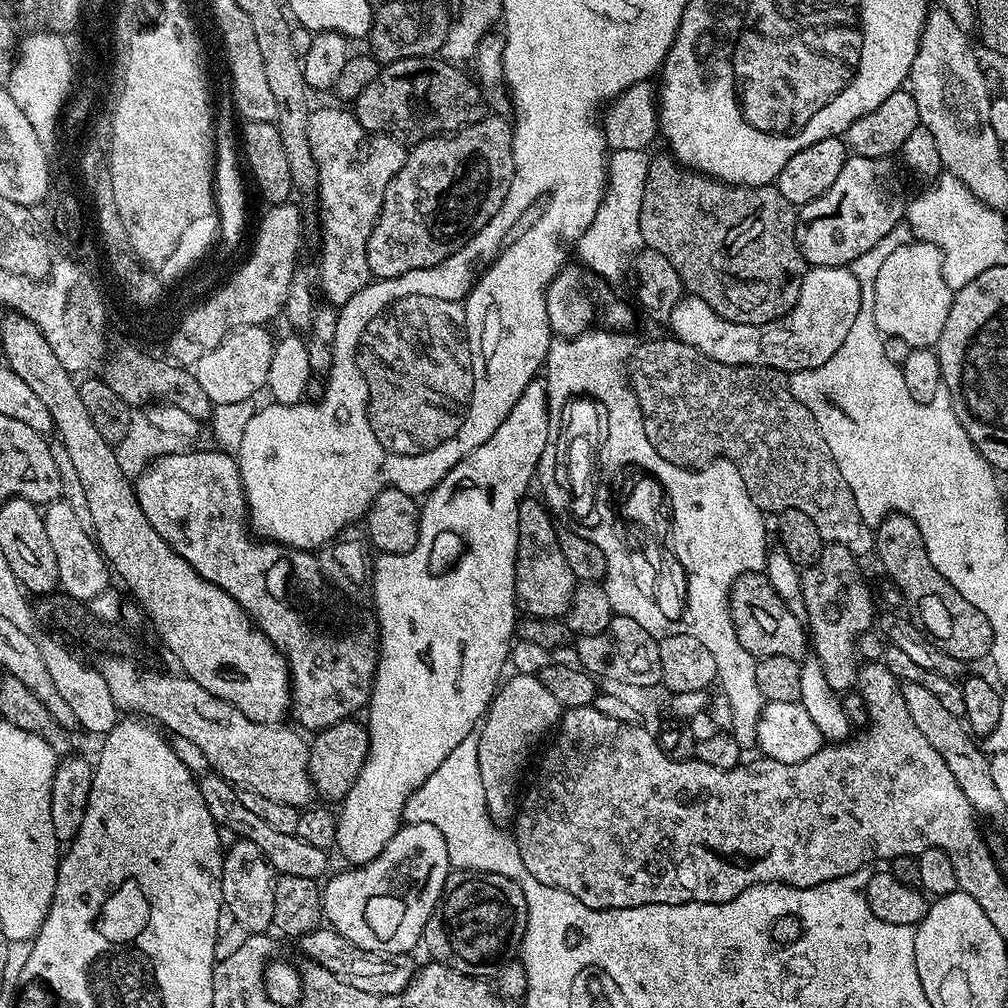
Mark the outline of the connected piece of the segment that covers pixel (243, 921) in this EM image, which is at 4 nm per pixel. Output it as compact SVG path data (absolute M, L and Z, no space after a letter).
M236 838L227 845L222 856L220 889L224 899L223 907L232 915L235 923L241 924L250 934L264 934L272 928L274 912L274 873L265 860L262 850L247 838Z

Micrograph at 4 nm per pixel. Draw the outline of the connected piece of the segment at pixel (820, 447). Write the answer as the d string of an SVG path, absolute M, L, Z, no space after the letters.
M667 339L637 343L626 369L628 383L642 410L644 429L658 454L679 468L693 470L714 460L728 460L738 466L750 498L765 513L779 514L787 508L802 510L802 514L810 514L825 542L846 546L858 558L864 558L867 552L869 555L874 548L874 530L862 518L858 502L854 502L854 494L846 478L842 478L826 438L822 438L814 414L794 398L788 376L773 368L739 368L714 362L714 358L706 358L694 346Z

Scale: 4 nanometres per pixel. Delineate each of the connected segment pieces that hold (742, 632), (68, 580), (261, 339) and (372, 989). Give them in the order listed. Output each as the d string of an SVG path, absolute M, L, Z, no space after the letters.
M759 571L745 572L735 580L732 593L728 595L728 609L738 642L742 642L752 656L781 656L800 660L809 651L810 637L805 625L791 614L766 576Z
M62 498L53 500L43 509L43 513L46 538L50 538L50 546L54 549L57 561L59 589L81 602L90 602L98 594L107 591L110 568L85 521L80 520Z
M258 324L249 328L237 328L235 332L222 338L222 342L214 346L214 350L198 358L194 365L198 386L206 390L206 398L210 398L213 405L251 400L259 388L261 390L265 387L274 347L274 337L272 338L268 330Z
M321 926L310 934L299 939L303 952L308 956L309 961L320 964L324 969L330 970L340 981L345 982L356 990L363 990L366 993L386 994L400 993L409 983L412 977L412 969L393 957L381 953L362 950L355 947L348 939L342 938L336 931L327 926Z

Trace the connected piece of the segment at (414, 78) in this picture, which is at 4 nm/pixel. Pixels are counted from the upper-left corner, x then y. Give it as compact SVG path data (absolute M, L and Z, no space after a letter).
M436 56L406 58L383 65L378 78L354 101L358 122L368 132L384 133L414 145L428 136L457 132L459 128L483 120L485 93L480 93L479 86L456 68L459 67L455 63Z

